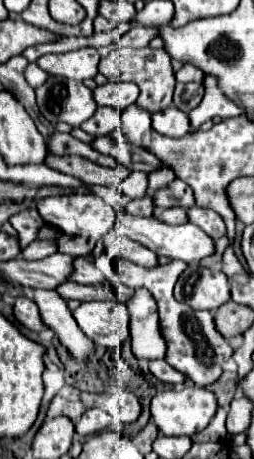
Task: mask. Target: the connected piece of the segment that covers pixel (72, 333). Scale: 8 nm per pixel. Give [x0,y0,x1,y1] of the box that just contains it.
[33,289,95,359]

